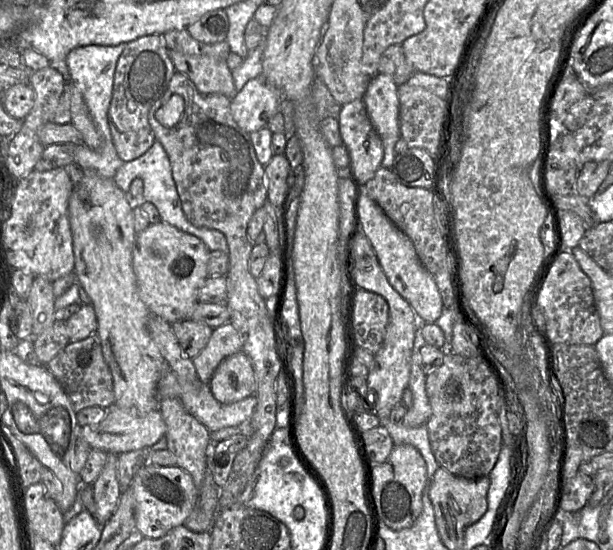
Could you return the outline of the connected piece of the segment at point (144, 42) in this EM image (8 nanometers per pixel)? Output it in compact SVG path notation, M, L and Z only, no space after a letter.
M146 35L126 43L116 65L108 123L117 155L124 162L147 152L155 141L148 121L152 105L163 95L176 72L161 35Z

